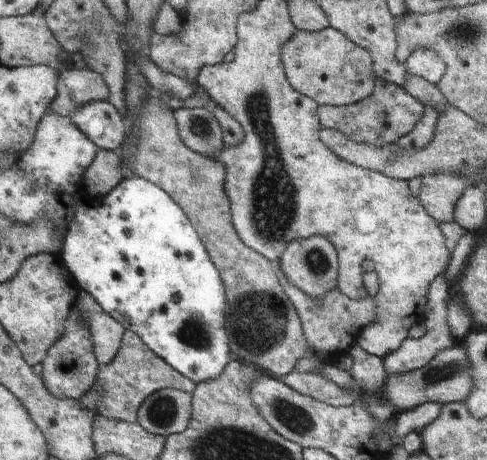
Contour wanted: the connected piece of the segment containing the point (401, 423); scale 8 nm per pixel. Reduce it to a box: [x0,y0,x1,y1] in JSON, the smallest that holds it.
[393,402,442,441]

